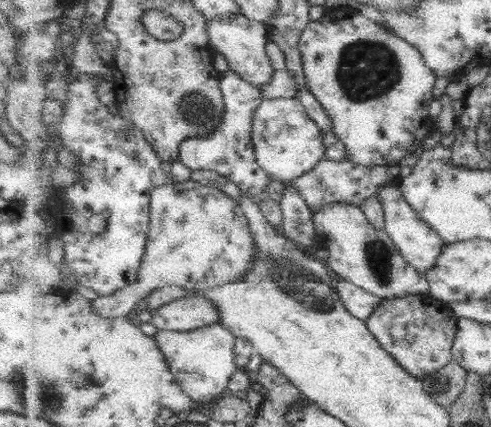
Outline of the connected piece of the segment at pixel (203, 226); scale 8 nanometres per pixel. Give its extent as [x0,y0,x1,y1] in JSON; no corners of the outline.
[93,178,254,318]

